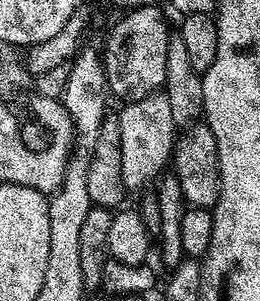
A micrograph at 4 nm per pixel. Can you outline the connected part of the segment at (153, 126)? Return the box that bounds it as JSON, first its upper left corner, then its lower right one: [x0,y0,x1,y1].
[116,93,176,192]

